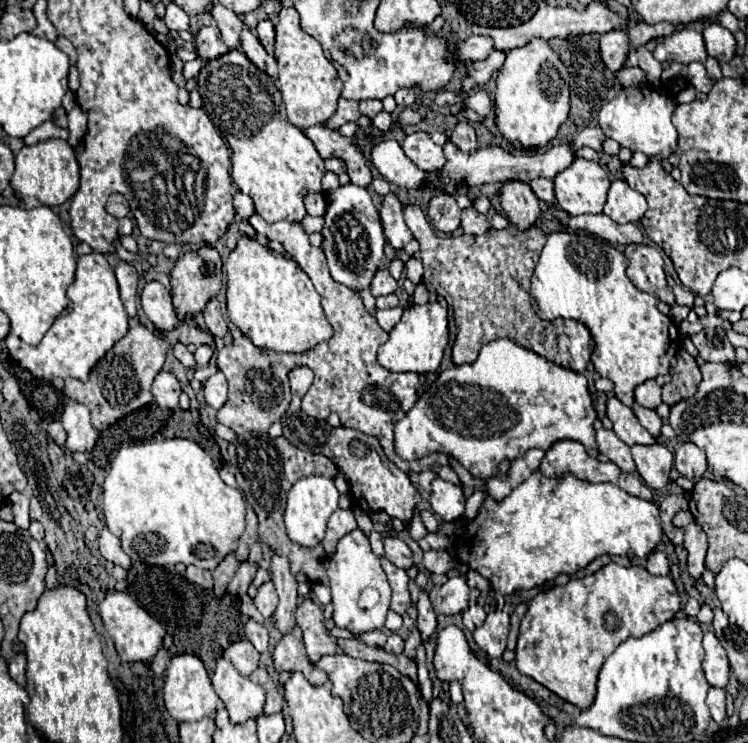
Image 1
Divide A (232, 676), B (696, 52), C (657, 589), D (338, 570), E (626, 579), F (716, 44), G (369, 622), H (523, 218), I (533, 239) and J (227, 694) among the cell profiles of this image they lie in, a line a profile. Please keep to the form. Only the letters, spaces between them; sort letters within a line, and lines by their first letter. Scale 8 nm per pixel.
A J
B
C E
D G
F
H
I

